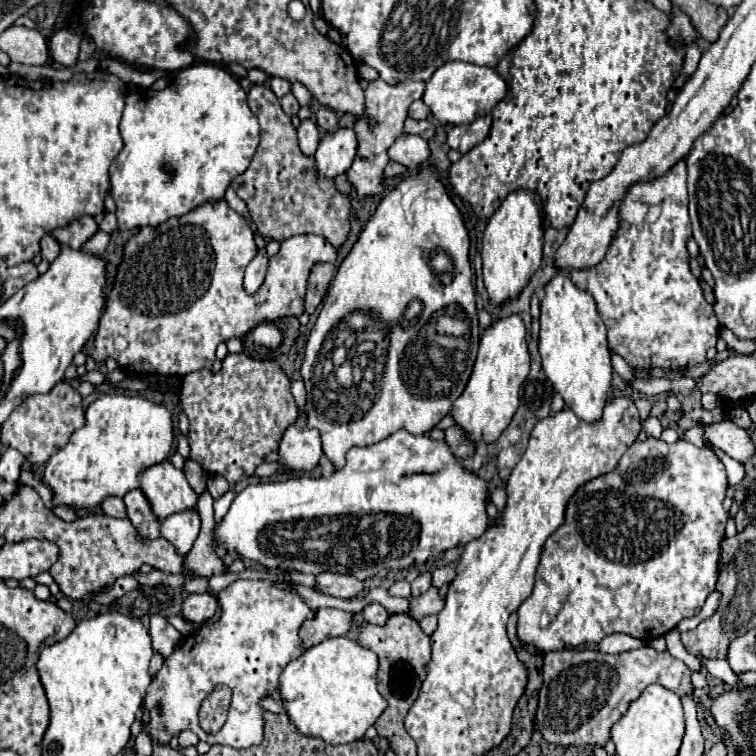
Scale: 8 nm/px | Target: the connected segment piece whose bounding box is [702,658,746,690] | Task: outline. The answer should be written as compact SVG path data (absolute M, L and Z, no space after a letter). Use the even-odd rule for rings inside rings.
M702 658L702 664L704 664L704 668L706 668L712 676L720 678L720 680L726 682L728 686L732 686L732 688L736 688L736 690L744 690L744 688L746 688L746 684L740 682L740 676L736 676L736 674L730 670L730 666L728 666L726 660L706 660L706 658Z

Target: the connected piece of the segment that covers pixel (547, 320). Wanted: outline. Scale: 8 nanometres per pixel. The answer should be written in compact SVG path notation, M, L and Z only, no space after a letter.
M552 276L544 286L538 350L542 356L542 368L554 390L564 398L566 406L584 422L600 420L612 382L606 326L598 314L592 294L580 290L568 276Z

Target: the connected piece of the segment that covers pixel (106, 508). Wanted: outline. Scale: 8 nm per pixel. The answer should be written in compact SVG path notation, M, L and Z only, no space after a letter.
M118 496L106 498L106 500L100 504L100 508L102 508L102 512L104 512L106 516L112 516L112 518L126 518L124 502L122 502L122 498L118 498Z

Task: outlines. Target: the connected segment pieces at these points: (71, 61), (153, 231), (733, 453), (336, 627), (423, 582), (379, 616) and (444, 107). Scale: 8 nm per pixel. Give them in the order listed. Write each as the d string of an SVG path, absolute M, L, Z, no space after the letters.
M58 30L50 38L52 60L62 64L62 66L74 66L76 60L78 60L80 44L82 44L82 36L80 34L70 32L70 30Z
M224 198L204 202L196 210L180 218L170 218L156 228L142 228L124 248L124 260L118 268L118 276L100 318L90 354L96 360L114 358L126 374L136 378L146 378L148 374L186 376L202 368L212 368L216 362L216 346L220 342L242 338L262 322L278 322L290 316L298 318L304 312L304 294L312 266L336 260L336 250L316 234L292 236L284 242L282 250L286 252L286 264L278 260L278 256L272 258L274 262L268 264L260 290L256 294L246 294L242 288L242 278L244 268L256 256L254 230L252 224L242 214L232 210Z
M722 420L716 424L702 424L704 440L712 446L724 450L730 458L746 462L754 454L754 444L744 428L738 428L732 420Z
M320 608L316 612L316 618L312 622L304 622L304 626L300 628L300 638L304 642L304 648L320 644L330 636L348 634L352 620L354 620L352 612L344 612L336 608Z
M422 572L422 574L412 582L412 596L416 598L416 596L424 594L424 592L430 588L430 580L432 580L430 572Z
M370 604L362 610L364 618L370 622L370 624L376 624L376 626L384 626L386 620L390 618L390 614L380 606L380 604Z
M450 60L444 66L440 66L426 82L422 100L432 110L438 122L464 124L464 122L472 122L472 118L478 118L480 114L488 114L506 96L506 90L508 90L506 82L494 68L476 66L462 60Z

